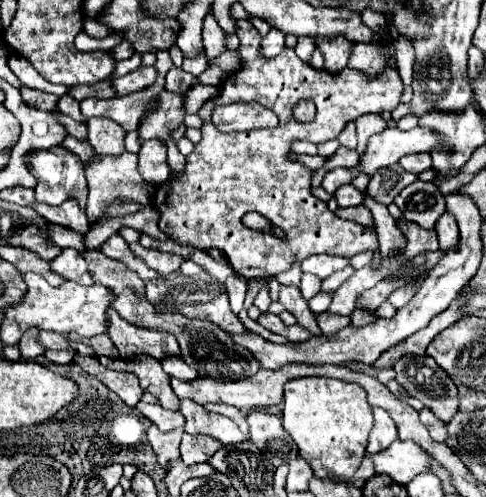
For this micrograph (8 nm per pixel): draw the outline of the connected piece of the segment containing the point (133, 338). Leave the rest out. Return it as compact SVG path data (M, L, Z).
M113 308L107 310L107 336L119 348L119 356L123 360L131 356L153 356L161 360L163 356L179 356L179 344L175 336L167 332L155 332L147 328L137 328L125 322Z

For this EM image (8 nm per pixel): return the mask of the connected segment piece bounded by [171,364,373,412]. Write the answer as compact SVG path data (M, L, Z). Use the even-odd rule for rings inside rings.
M287 364L275 372L271 370L265 370L261 368L255 376L249 376L245 380L237 380L237 382L221 382L221 380L213 380L213 378L193 378L193 380L177 380L177 378L171 378L171 388L175 392L177 398L191 398L195 400L197 404L209 404L209 402L215 402L215 404L231 404L239 410L267 410L267 408L273 408L281 402L283 398L283 386L285 382L293 380L293 378L301 378L301 376L327 376L327 378L339 378L339 380L345 380L345 382L355 382L355 384L361 384L369 396L373 394L373 378L363 374L363 372L357 372L357 370L351 370L351 368L345 368L345 366L333 366L333 364L325 364L325 366L307 366L307 364Z

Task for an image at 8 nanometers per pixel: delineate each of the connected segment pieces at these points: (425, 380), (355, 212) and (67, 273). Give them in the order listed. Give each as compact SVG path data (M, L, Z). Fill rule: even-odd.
M405 356L393 370L407 394L419 398L441 422L449 422L459 412L459 390L441 366L429 356Z
M359 204L359 206L353 206L353 208L337 208L335 212L337 216L345 218L345 220L353 220L353 222L359 222L363 226L373 226L373 220L371 220L371 212Z
M63 248L61 254L55 260L51 260L49 264L51 264L51 272L59 274L65 280L79 282L79 284L93 284L87 272L87 264L75 248Z

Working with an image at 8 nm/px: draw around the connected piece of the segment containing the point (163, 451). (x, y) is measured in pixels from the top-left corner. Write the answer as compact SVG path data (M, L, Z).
M155 424L147 430L147 438L149 438L149 444L153 446L153 452L159 460L159 464L163 468L169 466L171 460L179 458L179 442L181 442L181 436L183 436L183 428L175 428L171 432L161 432Z

